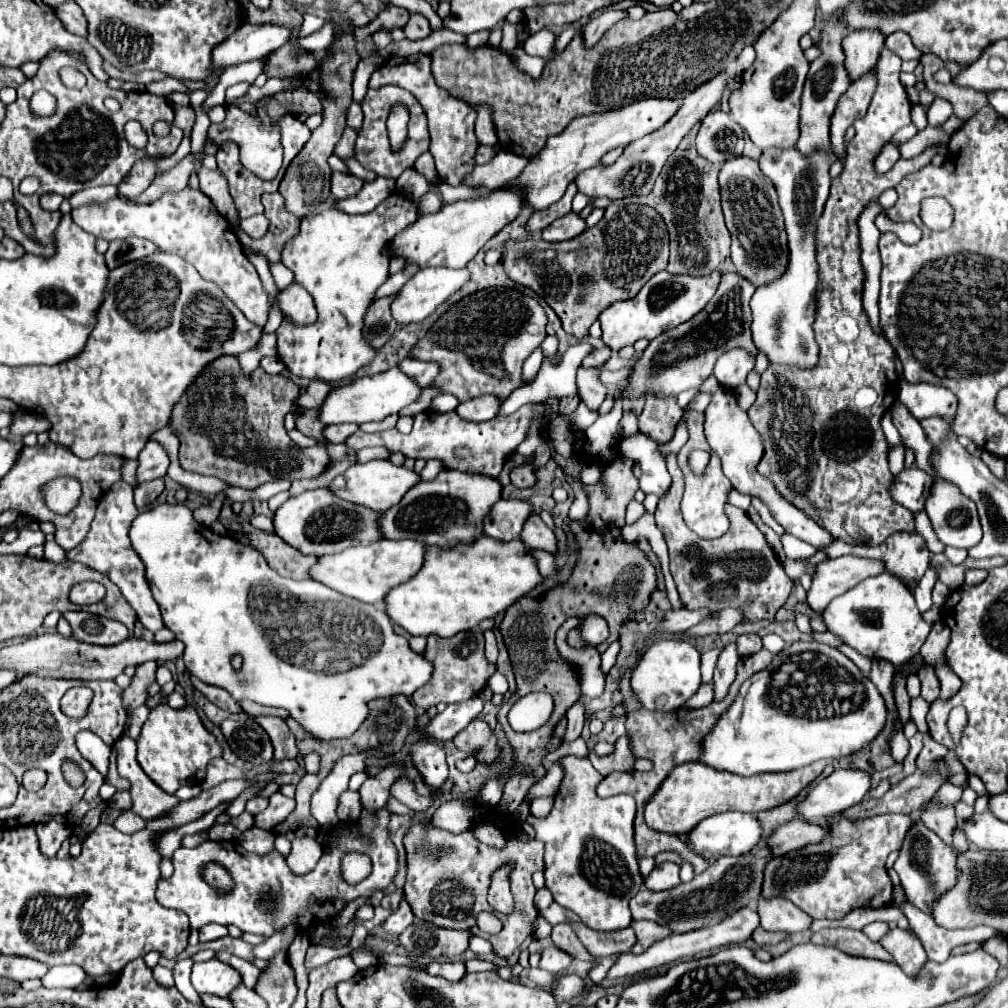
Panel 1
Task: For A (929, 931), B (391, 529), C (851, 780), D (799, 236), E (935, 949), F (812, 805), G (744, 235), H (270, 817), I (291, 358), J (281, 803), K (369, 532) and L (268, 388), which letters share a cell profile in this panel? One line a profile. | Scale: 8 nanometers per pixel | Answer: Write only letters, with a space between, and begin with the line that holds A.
A E
B
C F
D
G
H J
I
K
L

